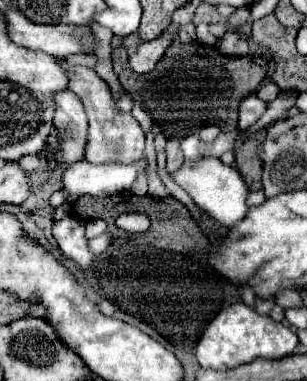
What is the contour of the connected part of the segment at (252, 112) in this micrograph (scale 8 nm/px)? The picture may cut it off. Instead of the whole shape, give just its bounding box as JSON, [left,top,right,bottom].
[238,95,266,131]

